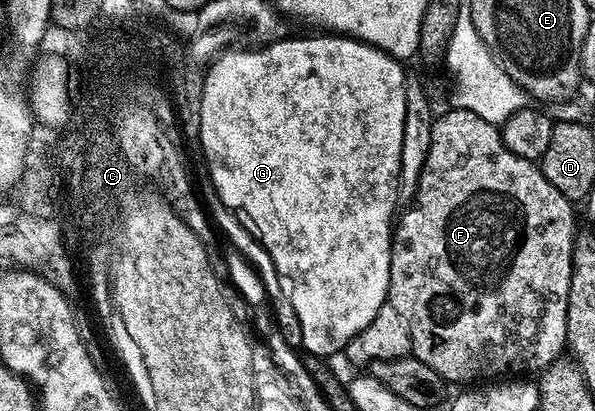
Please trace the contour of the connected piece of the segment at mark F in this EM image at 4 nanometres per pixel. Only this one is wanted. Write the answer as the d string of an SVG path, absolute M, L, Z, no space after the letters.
M447 108L443 115L441 113L434 119L432 124L432 143L429 144L428 158L424 162L424 168L420 173L419 186L416 188L412 205L407 211L398 215L397 221L393 226L391 235L391 267L389 268L389 288L387 289L387 301L393 308L397 308L397 312L401 312L401 316L405 320L405 324L409 328L409 336L411 337L411 354L420 358L425 364L429 364L429 368L433 368L433 372L437 372L444 378L448 384L455 382L467 382L463 384L475 384L478 378L487 378L483 380L495 380L500 376L523 376L526 370L535 370L534 372L542 372L560 357L559 354L564 353L567 346L567 297L569 296L569 280L571 279L571 249L575 243L575 235L577 233L577 225L575 226L575 210L576 207L565 196L561 196L561 192L557 192L557 188L553 188L553 184L549 184L549 180L545 180L542 169L535 162L525 160L521 156L517 156L513 152L509 152L509 148L505 148L503 136L498 125L490 123L489 120L483 120L481 116L477 116L474 112Z

